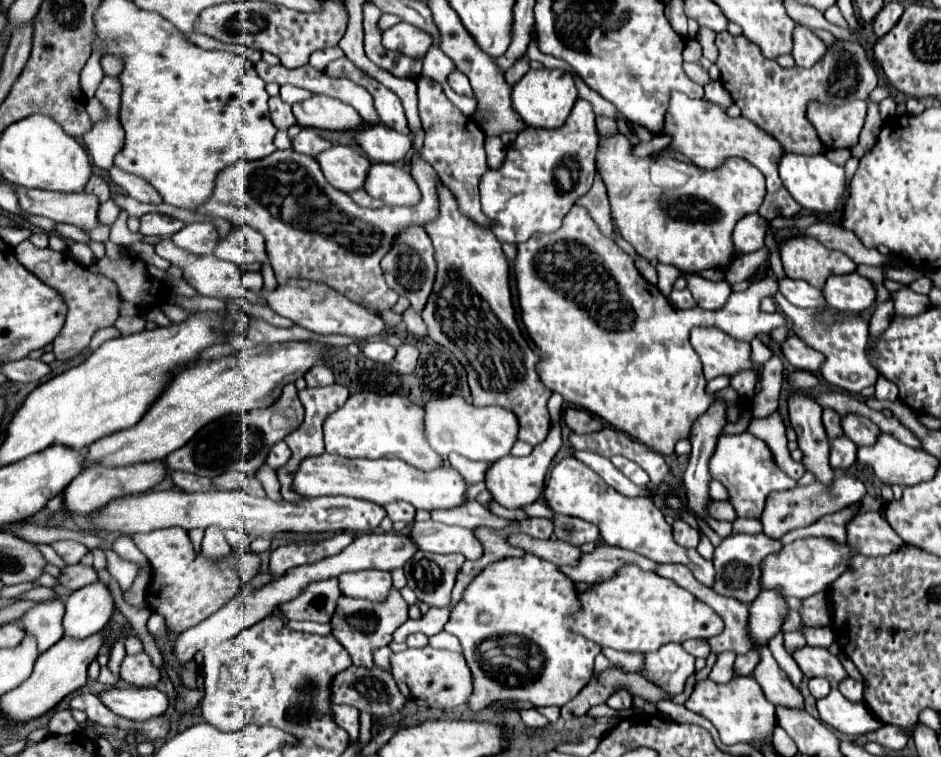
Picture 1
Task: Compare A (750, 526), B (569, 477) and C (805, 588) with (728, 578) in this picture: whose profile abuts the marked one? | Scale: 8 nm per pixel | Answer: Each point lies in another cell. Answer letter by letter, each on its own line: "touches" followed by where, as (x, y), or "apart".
A: touches (747, 533)
B: touches (715, 572)
C: touches (760, 564)

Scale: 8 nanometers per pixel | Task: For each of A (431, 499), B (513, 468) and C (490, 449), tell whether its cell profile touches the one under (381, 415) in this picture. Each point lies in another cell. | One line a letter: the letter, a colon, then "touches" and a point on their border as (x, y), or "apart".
A: touches (384, 456)
B: apart
C: touches (426, 436)

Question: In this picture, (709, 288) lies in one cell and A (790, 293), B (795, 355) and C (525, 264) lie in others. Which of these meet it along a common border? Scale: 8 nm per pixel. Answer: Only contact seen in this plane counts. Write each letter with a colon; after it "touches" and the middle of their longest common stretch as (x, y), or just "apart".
A: apart
B: apart
C: touches (717, 309)

